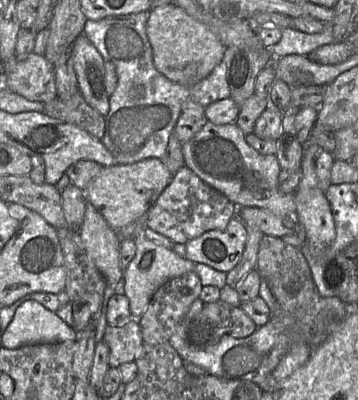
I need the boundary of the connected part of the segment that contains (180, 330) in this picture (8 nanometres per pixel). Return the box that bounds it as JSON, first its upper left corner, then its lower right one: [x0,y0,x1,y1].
[169,299,289,383]

